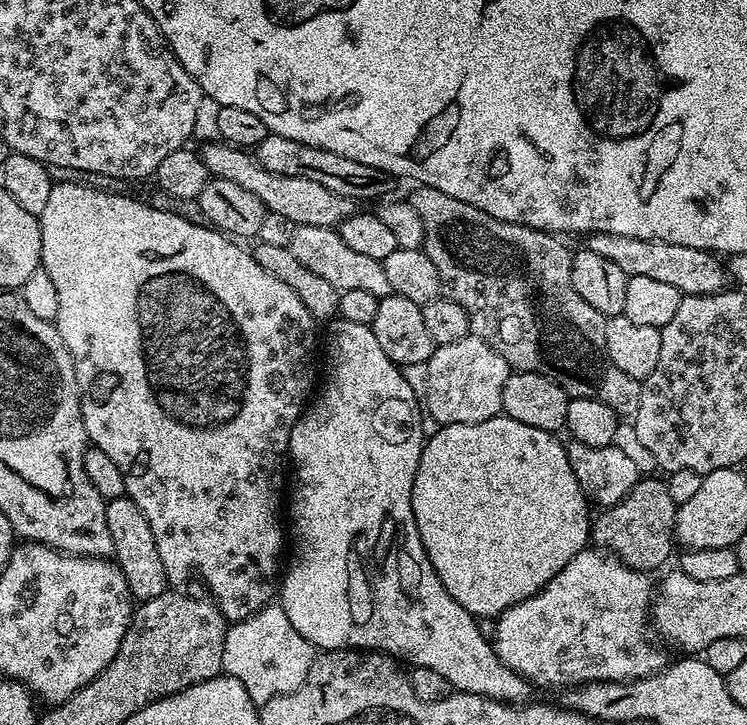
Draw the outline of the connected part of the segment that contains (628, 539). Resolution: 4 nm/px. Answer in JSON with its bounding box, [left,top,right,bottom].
[590,478,677,573]

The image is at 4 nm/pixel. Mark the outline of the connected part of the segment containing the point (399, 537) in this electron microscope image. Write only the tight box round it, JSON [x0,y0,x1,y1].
[278,318,534,706]

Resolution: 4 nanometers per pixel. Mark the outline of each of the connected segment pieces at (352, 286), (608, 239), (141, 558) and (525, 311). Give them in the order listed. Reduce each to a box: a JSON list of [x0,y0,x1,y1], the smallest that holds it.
[[288,224,393,297],[586,232,730,296],[106,495,169,602],[410,186,642,418]]

